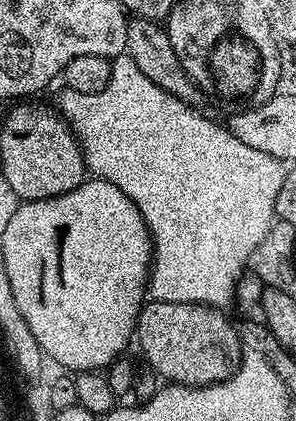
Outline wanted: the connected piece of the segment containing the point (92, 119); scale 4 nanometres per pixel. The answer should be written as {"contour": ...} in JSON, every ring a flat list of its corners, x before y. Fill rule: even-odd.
{"contour":[[120,56,111,64,111,75,109,84,101,92,92,94,82,94,73,92,66,88,60,89,58,113,61,115,64,123,75,133,75,138,79,141,79,146,83,149,81,161,87,165,88,171,96,178,102,178,105,182,112,182,125,196,133,200,133,204,141,212,141,216,147,225,147,231,151,234,153,243,153,261,149,271,149,294,157,302,174,302,176,299,195,298,199,301,226,302,230,297,232,282,235,275,239,272,243,260,247,255,254,255,259,243,264,240,267,232,271,228,271,204,274,201,275,191,279,189,280,168,276,165,279,159,269,156,265,152,257,152,257,148,248,148,246,144,241,144,237,136,233,136,226,125,214,122,211,118,206,118,203,114,198,114,194,105,177,100,169,92,157,88,137,64,126,56]]}

